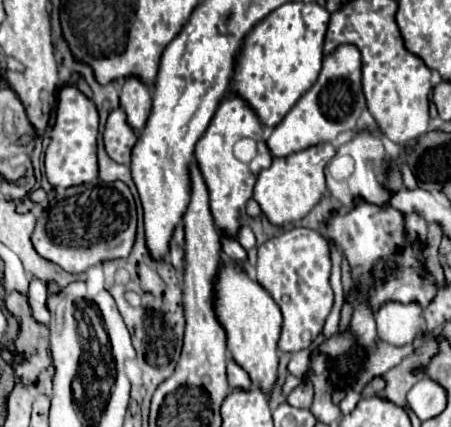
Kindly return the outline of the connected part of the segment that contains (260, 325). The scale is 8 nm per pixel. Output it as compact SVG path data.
M224 262L216 280L216 300L214 300L216 316L220 324L226 328L228 350L236 364L240 364L254 388L260 388L266 396L270 396L276 380L278 380L278 336L282 326L282 312L272 296L254 280L250 280L242 266Z

